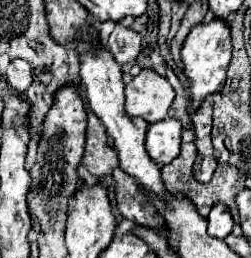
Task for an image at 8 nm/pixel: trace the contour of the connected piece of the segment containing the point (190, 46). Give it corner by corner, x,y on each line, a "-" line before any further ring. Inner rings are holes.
212,19
208,23
198,23
184,41
182,61
184,71
192,79
192,91
220,91
226,83
226,69
232,57
230,25
222,19

